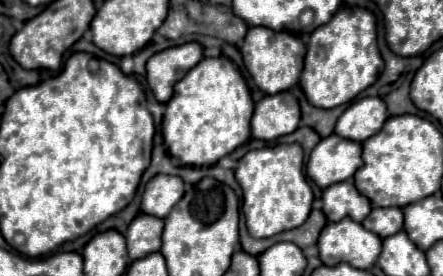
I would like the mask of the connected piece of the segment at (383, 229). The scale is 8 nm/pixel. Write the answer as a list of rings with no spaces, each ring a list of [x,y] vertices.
[[[373,208],[373,212],[361,224],[369,232],[375,232],[379,238],[393,236],[403,230],[401,208]]]

